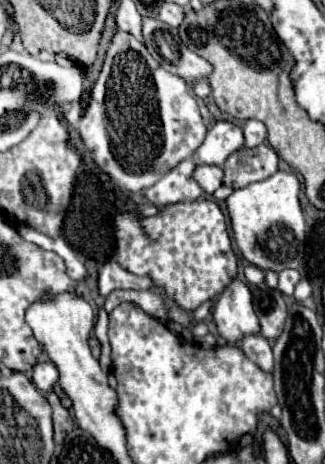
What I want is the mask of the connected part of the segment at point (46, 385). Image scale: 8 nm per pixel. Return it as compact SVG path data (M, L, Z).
M41 361L33 367L33 383L43 393L51 391L53 385L57 383L57 379L59 379L59 373L57 373L57 367L53 361Z

